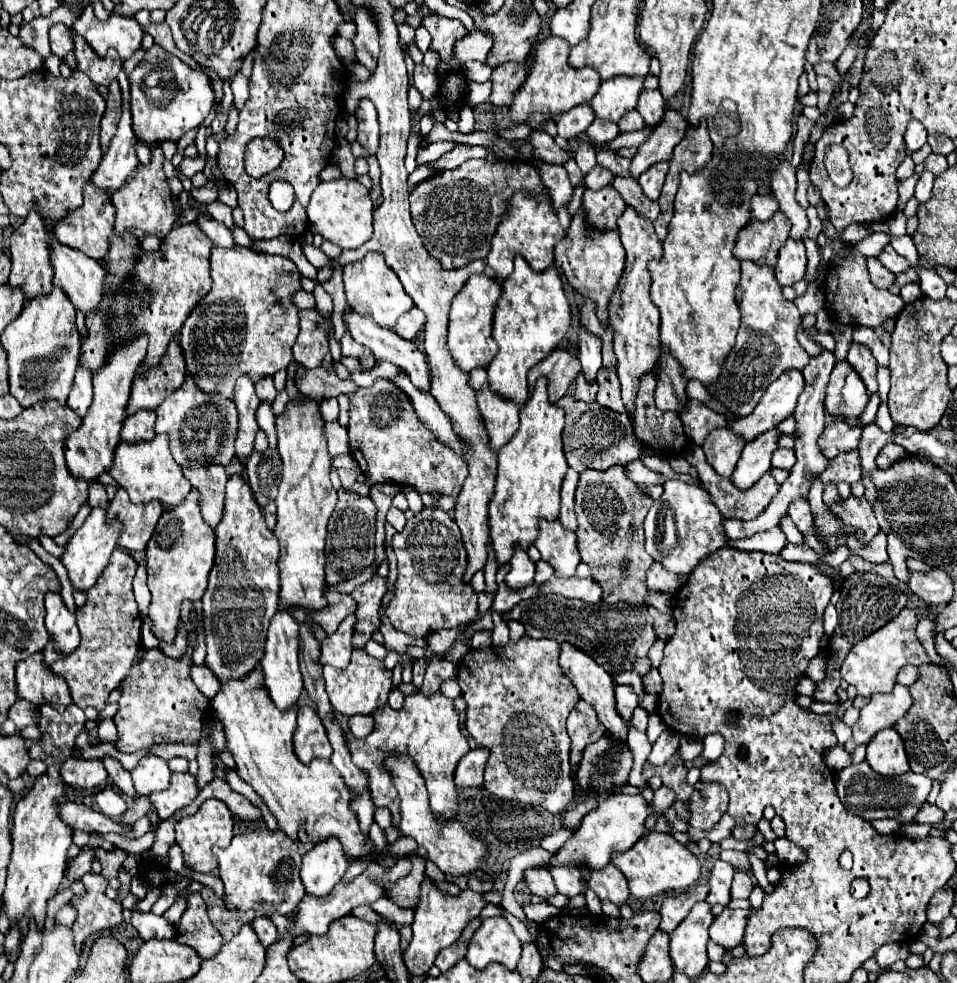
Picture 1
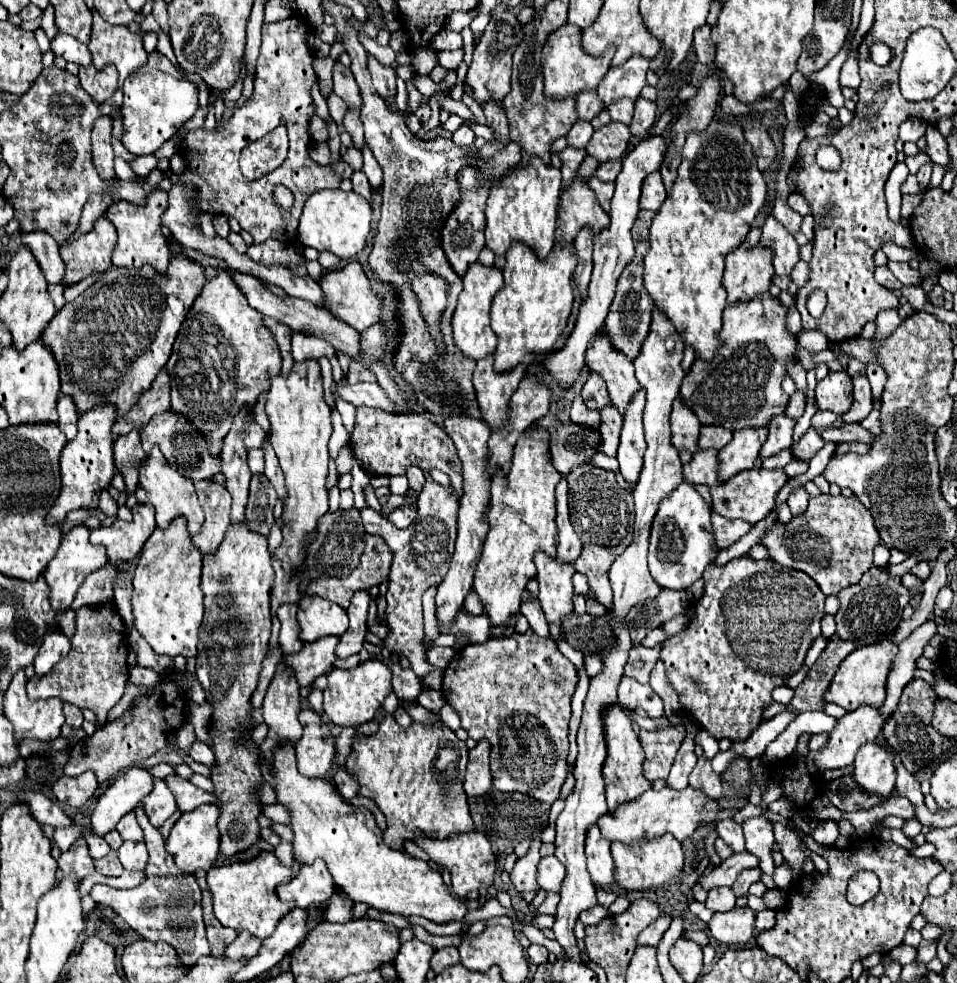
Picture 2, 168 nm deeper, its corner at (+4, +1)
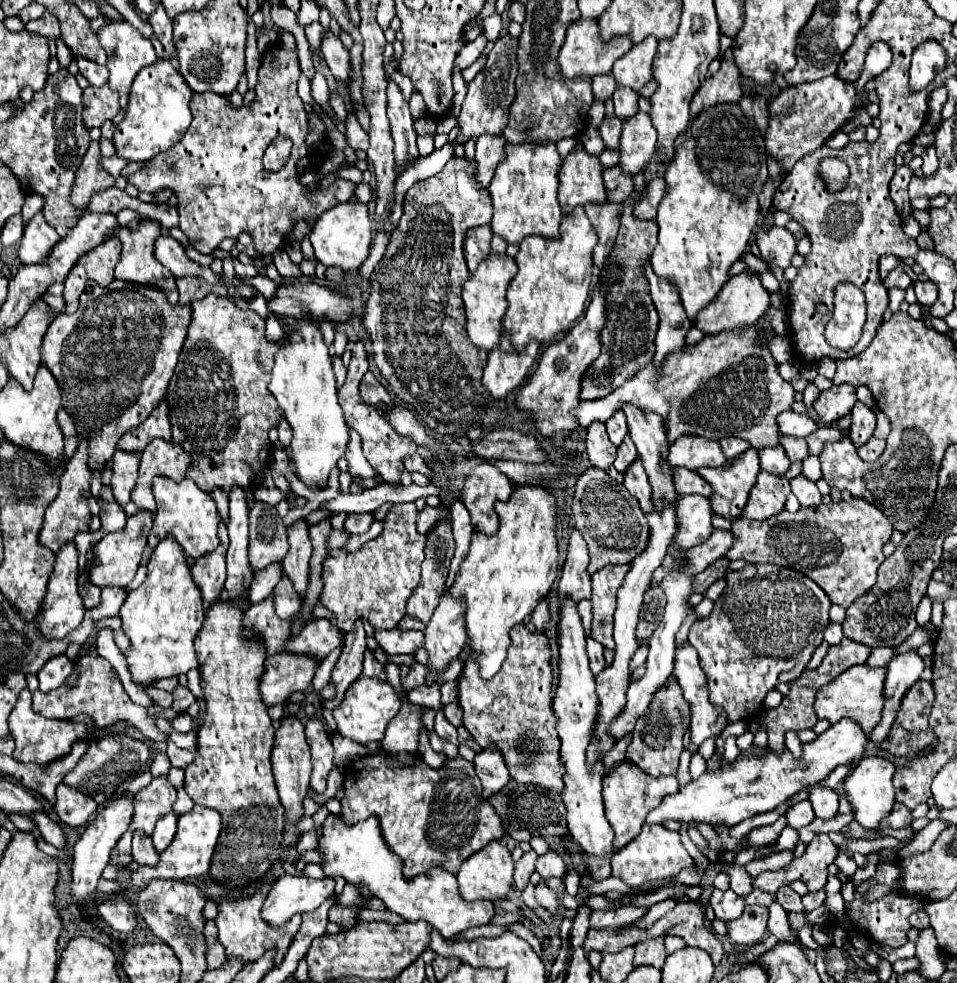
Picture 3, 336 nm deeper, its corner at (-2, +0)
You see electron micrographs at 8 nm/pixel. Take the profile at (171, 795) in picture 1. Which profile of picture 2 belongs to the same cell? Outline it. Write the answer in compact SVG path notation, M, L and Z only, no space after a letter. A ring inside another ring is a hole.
M155 780L153 792L147 794L141 800L141 804L143 804L143 808L155 828L159 828L177 810L177 800L165 780Z

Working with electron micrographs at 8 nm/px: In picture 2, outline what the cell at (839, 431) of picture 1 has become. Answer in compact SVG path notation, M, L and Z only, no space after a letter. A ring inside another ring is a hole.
M809 428L807 434L791 448L791 452L793 452L793 456L797 456L799 460L809 462L809 460L823 448L823 444L825 444L825 440L821 440L821 434L819 434L817 430Z

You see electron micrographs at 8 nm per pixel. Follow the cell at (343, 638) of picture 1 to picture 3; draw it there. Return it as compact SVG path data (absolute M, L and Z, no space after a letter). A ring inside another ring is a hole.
M279 653L267 657L267 665L263 671L263 679L259 681L259 695L267 707L285 703L285 699L295 693L307 689L315 675L319 663L313 657Z

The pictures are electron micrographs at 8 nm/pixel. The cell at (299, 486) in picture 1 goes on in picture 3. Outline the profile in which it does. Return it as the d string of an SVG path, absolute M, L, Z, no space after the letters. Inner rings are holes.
M303 309L301 323L295 327L295 331L287 333L285 337L289 345L281 347L279 353L275 355L269 391L277 399L279 407L285 411L287 423L293 429L293 441L289 449L299 479L311 489L323 489L329 471L345 455L345 447L349 441L349 427L337 403L337 383L331 369L329 349L307 309Z

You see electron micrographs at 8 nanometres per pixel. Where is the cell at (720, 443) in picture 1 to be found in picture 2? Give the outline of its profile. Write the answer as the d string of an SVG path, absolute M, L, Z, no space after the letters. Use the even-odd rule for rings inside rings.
M709 448L709 450L699 450L697 454L693 454L693 460L683 466L683 474L685 480L691 484L717 484L717 468L719 468L719 450Z

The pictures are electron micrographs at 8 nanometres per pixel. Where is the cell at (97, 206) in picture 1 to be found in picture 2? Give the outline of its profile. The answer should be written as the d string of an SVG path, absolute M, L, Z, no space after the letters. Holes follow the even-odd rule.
M101 216L93 230L85 232L81 240L69 240L59 246L61 258L67 264L65 284L75 284L81 278L89 276L93 270L105 272L111 264L111 252L117 242L117 232L109 224L107 216Z

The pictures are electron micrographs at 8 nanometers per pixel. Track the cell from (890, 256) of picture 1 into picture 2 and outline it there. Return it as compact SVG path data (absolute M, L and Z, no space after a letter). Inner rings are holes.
M889 260L887 266L889 266L889 270L893 272L895 278L899 282L903 282L903 284L919 284L919 280L921 280L919 271L911 268L907 262L893 262L893 260Z

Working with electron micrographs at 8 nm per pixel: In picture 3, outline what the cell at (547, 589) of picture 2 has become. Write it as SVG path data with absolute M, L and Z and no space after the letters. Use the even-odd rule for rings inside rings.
M565 601L559 613L559 679L553 711L557 717L557 733L561 739L561 765L563 765L563 793L561 799L567 809L567 823L571 837L583 847L585 853L605 857L613 853L613 829L603 813L603 761L599 765L587 765L587 747L595 739L595 713L599 711L595 677L589 671L585 653L585 633L575 603Z

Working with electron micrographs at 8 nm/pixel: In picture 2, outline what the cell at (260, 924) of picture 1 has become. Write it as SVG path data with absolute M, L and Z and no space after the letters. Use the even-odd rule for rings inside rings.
M239 932L239 936L225 948L225 956L231 960L239 960L241 956L253 958L259 948L261 948L263 940L253 940L253 936L249 936L249 932Z

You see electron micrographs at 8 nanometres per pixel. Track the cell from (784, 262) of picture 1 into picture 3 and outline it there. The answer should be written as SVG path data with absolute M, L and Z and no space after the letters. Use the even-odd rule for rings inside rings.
M771 225L769 229L757 231L757 247L761 251L761 257L769 263L779 265L781 269L791 265L791 257L797 253L795 251L795 237L787 231L787 227L777 227Z

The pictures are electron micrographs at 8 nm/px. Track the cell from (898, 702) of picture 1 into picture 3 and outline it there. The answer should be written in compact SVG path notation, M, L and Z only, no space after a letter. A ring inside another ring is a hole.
M841 719L837 725L831 725L825 733L817 735L811 743L803 743L801 757L795 759L789 749L781 753L765 751L763 755L739 755L735 763L727 759L717 771L701 775L697 781L679 789L677 795L669 795L661 801L659 807L647 813L647 824L663 824L667 819L675 821L705 821L709 825L737 825L749 817L773 811L787 797L799 793L805 787L811 787L825 779L837 765L855 765L867 745L867 737L859 725L849 719Z

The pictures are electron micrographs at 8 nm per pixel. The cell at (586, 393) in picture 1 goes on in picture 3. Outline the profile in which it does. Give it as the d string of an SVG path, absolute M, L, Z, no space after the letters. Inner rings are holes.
M593 423L587 429L587 455L589 455L591 465L605 469L605 467L613 465L615 453L617 453L617 447L607 437L605 427L599 423Z

